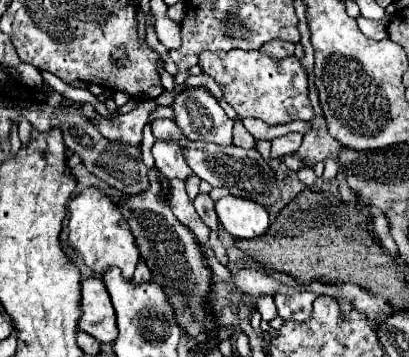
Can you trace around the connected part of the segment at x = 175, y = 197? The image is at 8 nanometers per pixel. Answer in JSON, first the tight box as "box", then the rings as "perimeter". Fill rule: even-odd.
{"box":[168,179,210,245],"perimeter":[[[178,179],[170,181],[170,199],[168,199],[168,205],[170,205],[172,213],[176,215],[176,219],[178,219],[182,225],[186,225],[186,227],[196,235],[196,239],[198,239],[202,245],[206,245],[206,243],[208,243],[208,237],[210,237],[210,229],[208,229],[208,227],[202,223],[202,219],[198,217],[192,201],[190,201],[188,195],[186,195],[184,185],[180,185]]]}

